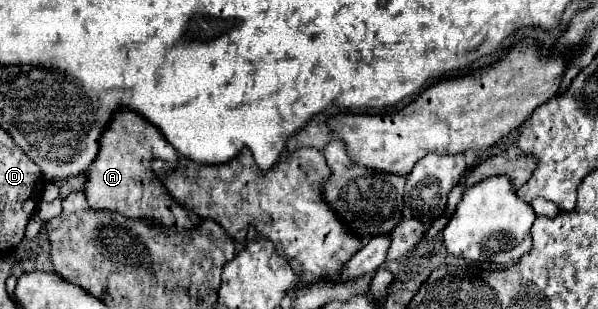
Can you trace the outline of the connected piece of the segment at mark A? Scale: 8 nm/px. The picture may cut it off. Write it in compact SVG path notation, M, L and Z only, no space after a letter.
M118 109L110 125L104 129L98 141L98 155L86 173L86 201L94 209L110 209L118 211L126 217L150 217L166 227L174 227L178 231L194 227L200 219L194 211L188 211L180 205L168 189L158 181L154 171L150 169L150 161L158 157L172 165L178 163L178 153L164 139L164 135L154 129L140 113L132 109Z

